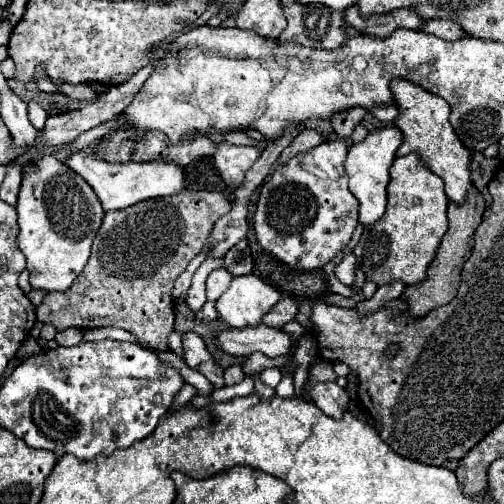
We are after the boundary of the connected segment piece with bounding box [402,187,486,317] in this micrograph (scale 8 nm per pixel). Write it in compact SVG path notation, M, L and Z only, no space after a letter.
M476 187L468 189L468 197L466 197L466 201L462 205L456 205L452 201L448 203L448 223L450 225L448 225L448 231L446 231L446 235L442 237L442 241L440 241L440 245L436 249L436 257L434 257L432 265L428 267L426 281L420 281L416 285L408 285L404 289L404 293L402 293L402 297L410 305L412 317L422 317L434 307L446 305L456 295L456 289L460 285L460 273L462 273L462 267L466 263L466 257L470 255L472 241L474 241L474 231L482 221L484 207L486 207L486 203L484 203L484 199L482 199L482 195L480 195L480 191Z

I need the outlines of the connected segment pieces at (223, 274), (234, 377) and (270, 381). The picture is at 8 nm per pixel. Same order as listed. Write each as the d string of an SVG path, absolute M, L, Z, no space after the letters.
M226 269L212 271L206 279L206 299L208 301L218 301L218 297L228 289L230 281L232 281L232 275Z
M235 364L224 371L225 385L232 386L244 379L245 375L238 364Z
M278 367L264 369L264 371L260 373L260 379L262 379L262 383L264 383L264 385L268 385L268 387L272 387L272 389L274 389L274 387L280 383L282 373L280 373L280 369L278 369Z

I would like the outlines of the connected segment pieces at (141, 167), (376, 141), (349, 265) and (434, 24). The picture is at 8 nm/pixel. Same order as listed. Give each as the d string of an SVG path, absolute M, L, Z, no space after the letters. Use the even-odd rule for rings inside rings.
M82 149L82 151L66 157L64 163L92 185L104 211L126 209L144 199L166 197L166 195L176 195L176 193L184 191L186 173L182 167L174 165L174 161L168 161L168 159L160 159L160 161L152 161L152 163L108 163L102 157L92 155L92 153L88 155L88 151Z
M382 127L370 131L360 143L354 143L346 155L346 173L350 177L350 193L356 195L360 203L360 223L372 227L386 211L386 187L388 187L388 169L396 159L396 149L402 143L402 133L396 127Z
M350 253L350 255L336 267L336 277L338 277L344 285L348 285L352 291L356 291L356 287L354 287L354 283L356 283L354 267L356 267L356 257L354 257L354 253Z
M430 19L430 21L426 21L424 27L422 27L422 31L430 33L430 35L436 35L440 39L446 39L446 41L466 37L466 33L460 29L458 23L454 23L454 21L442 21L442 19Z

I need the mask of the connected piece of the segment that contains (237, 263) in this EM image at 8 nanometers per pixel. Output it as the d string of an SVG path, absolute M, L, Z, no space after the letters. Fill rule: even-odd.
M242 239L238 245L234 245L226 257L226 269L232 273L232 275L248 275L252 273L252 255L250 255L250 247L248 247L248 241Z

